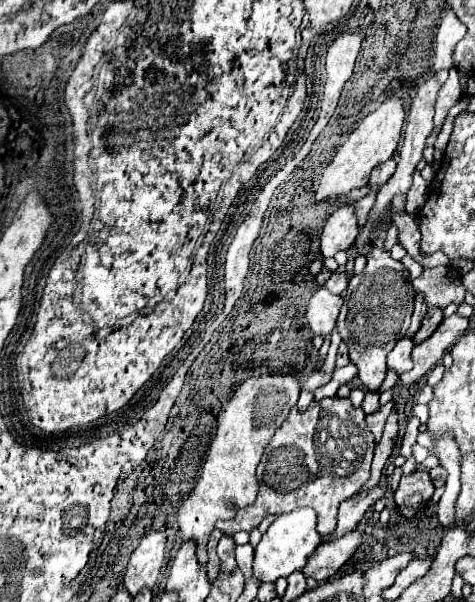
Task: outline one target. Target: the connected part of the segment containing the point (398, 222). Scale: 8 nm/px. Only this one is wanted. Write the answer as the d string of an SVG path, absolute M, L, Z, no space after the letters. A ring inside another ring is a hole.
M391 212L391 222L397 226L397 244L401 244L407 254L417 260L424 268L433 268L439 265L450 265L450 261L442 252L436 252L436 258L425 258L419 250L419 226L415 218L409 218L403 212Z

